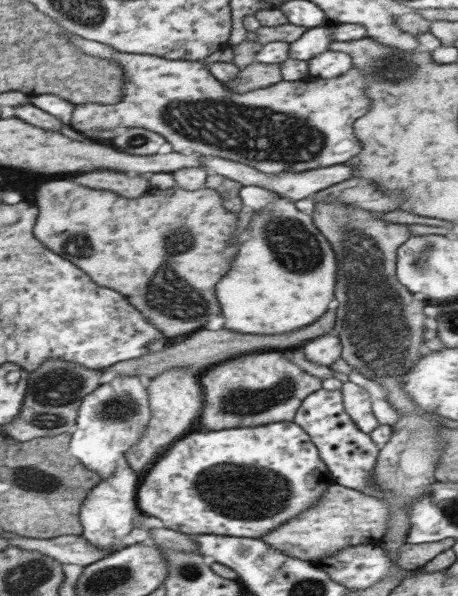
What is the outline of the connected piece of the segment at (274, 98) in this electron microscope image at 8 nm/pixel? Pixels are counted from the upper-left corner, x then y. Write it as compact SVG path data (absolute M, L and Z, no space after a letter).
M71 34L69 41L73 42L74 46L78 46L78 49L82 49L82 53L90 53L94 57L104 57L106 61L118 61L118 65L121 65L121 69L125 70L125 95L122 96L122 100L117 104L104 105L100 103L78 103L80 105L80 111L74 107L74 115L70 119L70 125L74 129L96 129L96 127L104 127L104 129L114 129L114 127L142 127L156 132L161 135L163 139L172 146L172 152L195 152L199 155L212 155L214 157L222 157L222 159L230 159L230 161L238 161L244 165L250 166L262 173L274 174L280 172L301 172L309 169L318 169L329 165L345 164L352 155L356 155L360 151L358 147L358 141L354 139L352 135L352 123L354 119L358 119L360 115L364 115L368 109L370 109L370 98L365 94L366 80L361 70L351 67L345 74L340 75L334 79L316 79L316 81L310 80L310 83L302 83L302 81L280 81L278 84L253 89L247 92L232 92L230 89L226 89L222 83L218 82L208 70L204 69L203 64L196 61L184 61L184 60L167 60L166 58L156 57L153 55L138 55L131 53L120 53L112 49L110 46L106 46L96 41L89 41L81 39L80 37Z

